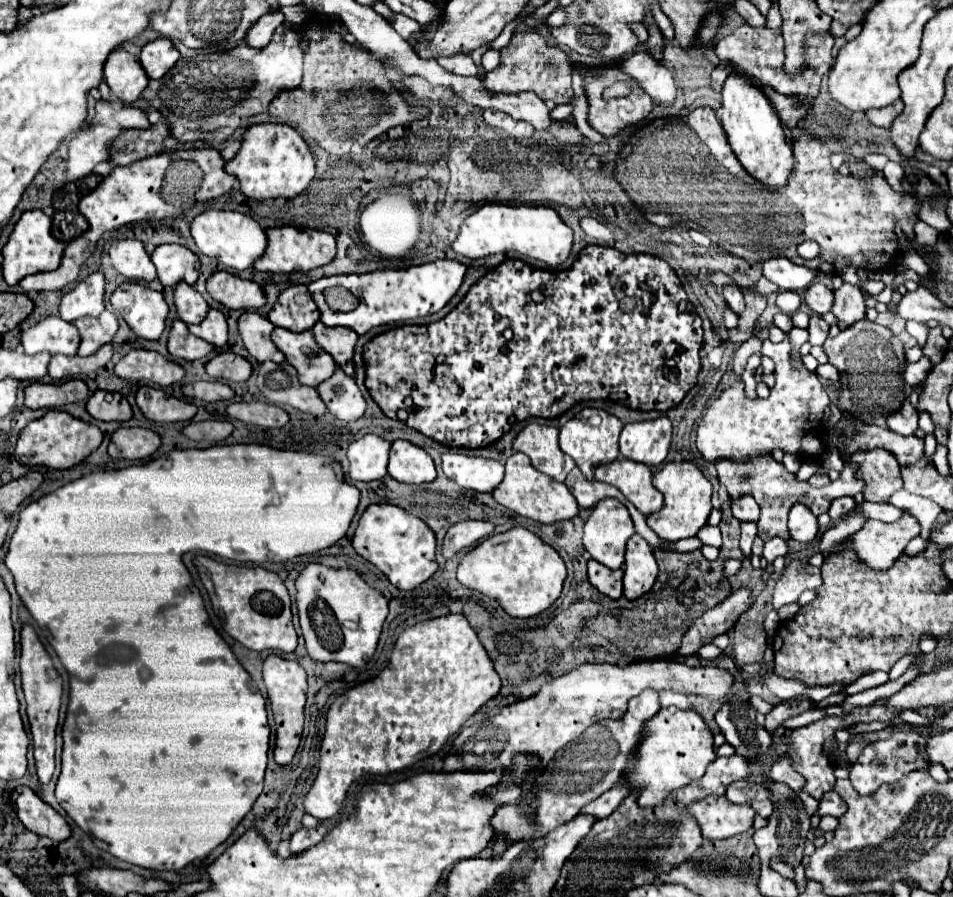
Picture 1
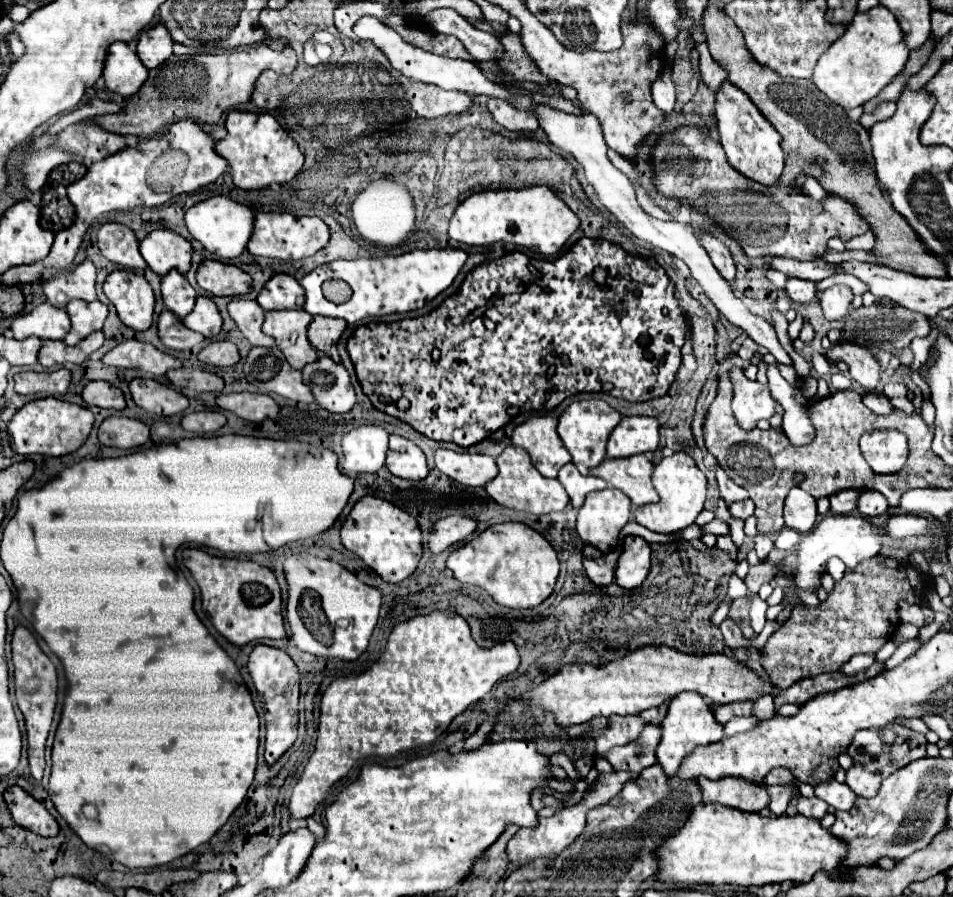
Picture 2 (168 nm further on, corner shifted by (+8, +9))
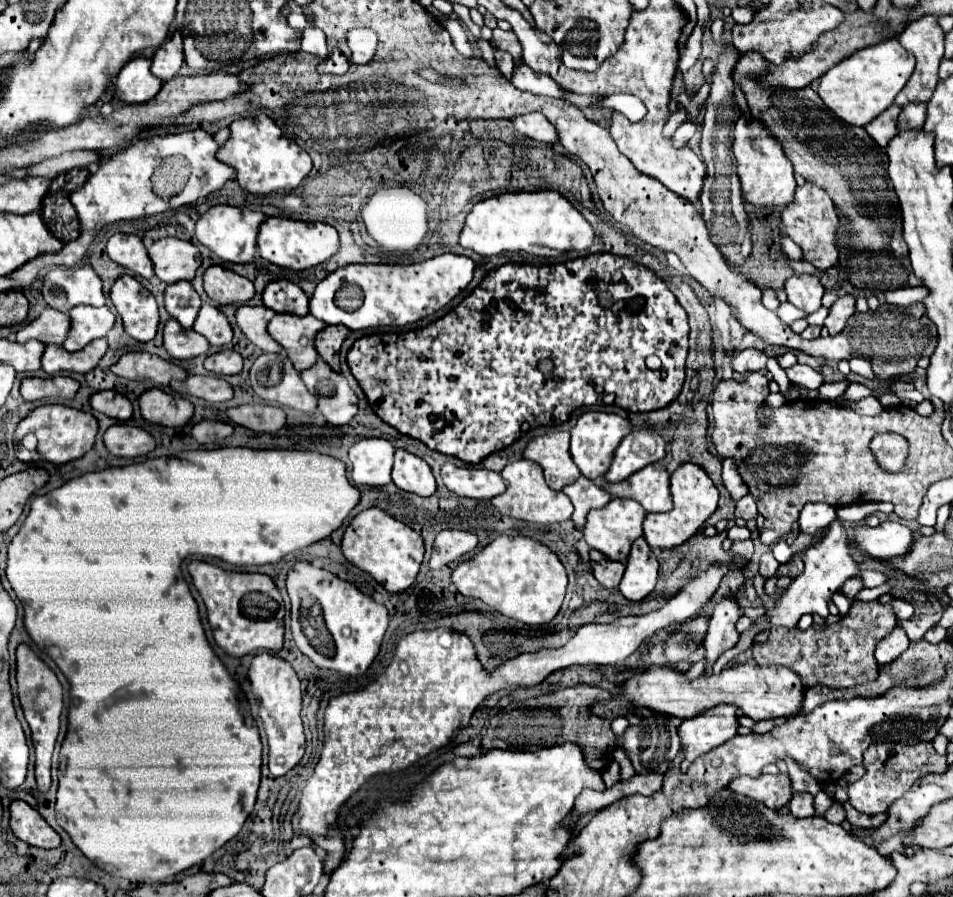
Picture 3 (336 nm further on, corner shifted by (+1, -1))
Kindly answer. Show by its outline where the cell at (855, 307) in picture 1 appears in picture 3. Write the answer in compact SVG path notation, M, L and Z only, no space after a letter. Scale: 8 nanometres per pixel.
M843 295L839 297L831 309L829 315L825 319L825 327L829 331L829 335L837 335L843 331L843 327L847 325L847 319L855 313L855 297L853 295Z

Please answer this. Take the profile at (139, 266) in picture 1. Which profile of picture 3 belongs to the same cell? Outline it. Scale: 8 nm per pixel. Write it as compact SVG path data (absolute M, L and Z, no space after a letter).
M115 233L107 243L107 253L115 263L129 269L131 273L141 275L145 279L153 277L153 263L147 255L143 241L137 235Z

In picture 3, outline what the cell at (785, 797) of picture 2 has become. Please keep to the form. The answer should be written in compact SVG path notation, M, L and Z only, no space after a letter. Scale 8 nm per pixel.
M795 793L791 805L789 805L791 813L795 817L813 817L815 815L815 807L813 807L813 795L811 793Z

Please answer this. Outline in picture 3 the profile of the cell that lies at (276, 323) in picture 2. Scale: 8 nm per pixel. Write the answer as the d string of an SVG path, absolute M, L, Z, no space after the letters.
M277 313L269 321L269 333L271 337L285 347L291 363L297 371L309 369L317 361L317 351L313 345L315 333L325 327L323 321L319 321L313 315L291 315L291 313Z

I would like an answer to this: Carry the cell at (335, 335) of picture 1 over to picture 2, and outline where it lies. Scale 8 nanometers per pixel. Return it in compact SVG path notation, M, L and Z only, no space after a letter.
M314 317L312 323L308 325L308 339L318 351L332 357L334 361L340 361L336 345L338 345L338 341L340 341L346 327L348 327L348 323L344 319Z

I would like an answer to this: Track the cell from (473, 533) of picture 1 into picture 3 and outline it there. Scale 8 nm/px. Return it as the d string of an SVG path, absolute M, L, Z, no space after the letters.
M447 529L441 531L435 537L433 545L433 555L429 561L431 569L441 569L443 565L449 565L457 561L463 555L469 555L477 547L477 537L467 531L457 531L457 529Z

